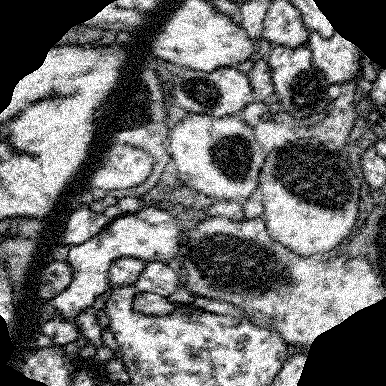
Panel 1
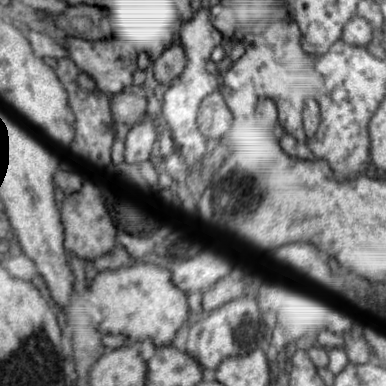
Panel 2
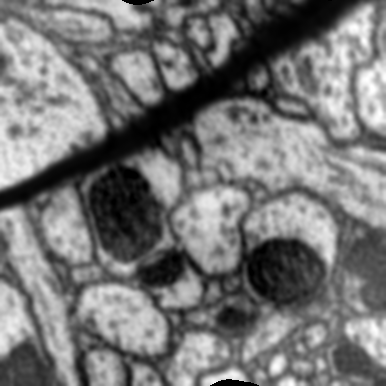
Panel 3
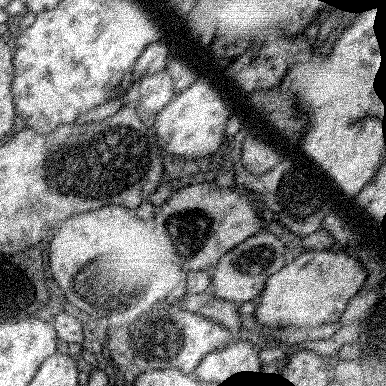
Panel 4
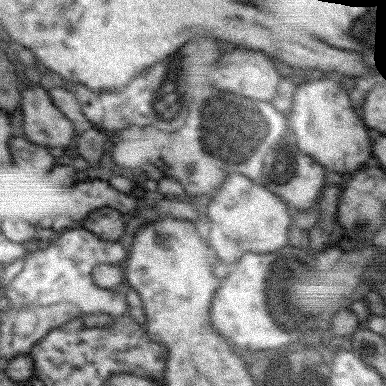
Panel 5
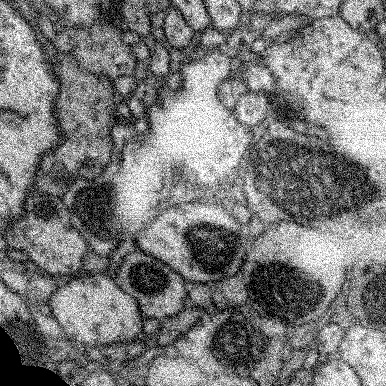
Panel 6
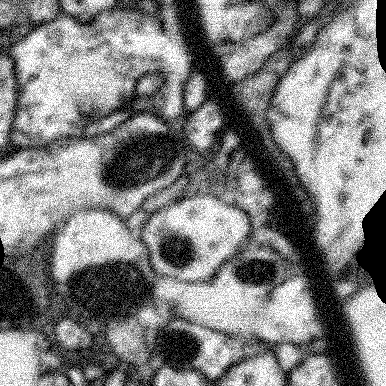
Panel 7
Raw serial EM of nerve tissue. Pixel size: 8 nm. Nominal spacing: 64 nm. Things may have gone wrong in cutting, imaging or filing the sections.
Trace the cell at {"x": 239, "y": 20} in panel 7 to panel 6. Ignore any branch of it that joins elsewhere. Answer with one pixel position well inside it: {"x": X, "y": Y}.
{"x": 135, "y": 15}

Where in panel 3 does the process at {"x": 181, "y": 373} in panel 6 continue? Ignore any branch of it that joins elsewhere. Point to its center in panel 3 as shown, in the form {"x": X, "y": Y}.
{"x": 146, "y": 383}

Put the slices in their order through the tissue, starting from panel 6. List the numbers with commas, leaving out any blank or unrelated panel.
6, 4, 1, 7, 2, 5, 3

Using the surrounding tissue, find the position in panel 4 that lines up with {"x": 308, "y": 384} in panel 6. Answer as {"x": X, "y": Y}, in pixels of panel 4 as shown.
{"x": 85, "y": 376}

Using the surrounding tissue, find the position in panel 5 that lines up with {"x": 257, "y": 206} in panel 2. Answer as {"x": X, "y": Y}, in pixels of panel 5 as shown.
{"x": 174, "y": 279}

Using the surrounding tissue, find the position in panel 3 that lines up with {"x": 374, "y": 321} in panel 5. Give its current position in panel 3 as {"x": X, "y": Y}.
{"x": 316, "y": 363}

